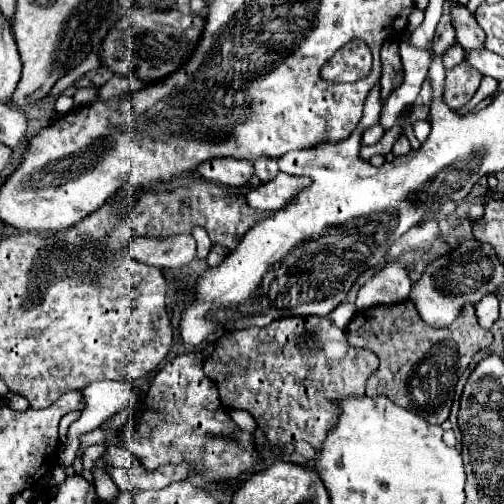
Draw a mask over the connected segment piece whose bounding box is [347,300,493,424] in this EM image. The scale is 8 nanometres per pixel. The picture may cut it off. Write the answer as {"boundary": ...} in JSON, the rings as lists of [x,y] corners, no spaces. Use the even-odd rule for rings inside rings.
{"boundary":[[[411,300],[387,306],[371,306],[359,310],[347,326],[347,340],[353,348],[369,348],[381,360],[379,370],[369,382],[369,396],[385,396],[393,404],[403,406],[429,424],[443,424],[449,418],[453,392],[459,376],[483,348],[489,348],[493,334],[481,328],[475,308],[467,304],[457,322],[447,328],[431,328],[425,324]]]}

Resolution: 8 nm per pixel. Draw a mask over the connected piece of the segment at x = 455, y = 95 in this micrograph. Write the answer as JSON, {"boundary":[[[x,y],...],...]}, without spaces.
{"boundary":[[[461,62],[453,70],[449,70],[445,76],[445,90],[443,90],[443,98],[447,106],[451,110],[465,106],[477,92],[481,78],[483,76],[475,72],[475,68],[471,68],[467,62]]]}

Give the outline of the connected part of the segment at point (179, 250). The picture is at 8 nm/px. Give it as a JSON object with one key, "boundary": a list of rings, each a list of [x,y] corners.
{"boundary":[[[191,234],[169,238],[133,238],[129,252],[137,262],[157,268],[179,268],[195,258],[195,240]]]}

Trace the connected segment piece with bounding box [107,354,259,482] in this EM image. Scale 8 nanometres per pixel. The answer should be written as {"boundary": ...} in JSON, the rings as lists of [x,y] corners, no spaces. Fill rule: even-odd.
{"boundary":[[[183,354],[167,362],[151,382],[149,392],[143,396],[133,424],[123,428],[119,440],[109,440],[107,444],[125,446],[141,460],[145,470],[187,460],[191,468],[199,470],[199,474],[205,474],[207,480],[213,482],[243,476],[259,458],[251,434],[239,430],[221,408],[217,388],[203,372],[201,354]]]}

